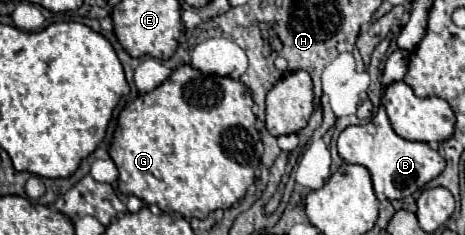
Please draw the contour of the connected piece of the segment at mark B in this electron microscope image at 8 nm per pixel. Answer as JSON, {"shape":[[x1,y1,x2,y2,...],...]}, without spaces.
{"shape":[[383,105,367,124,347,126,339,134,337,150,339,150,339,156,343,158,343,162,365,166,371,174,375,192,385,196,387,200,401,200,401,198,411,196,413,192,421,190,427,182,437,178,445,168,445,160,429,144,409,142,395,134]]}

